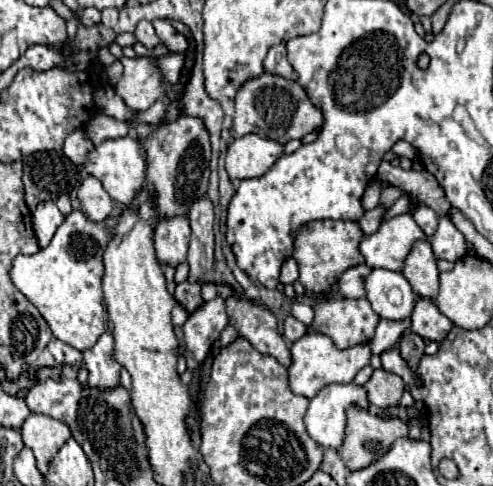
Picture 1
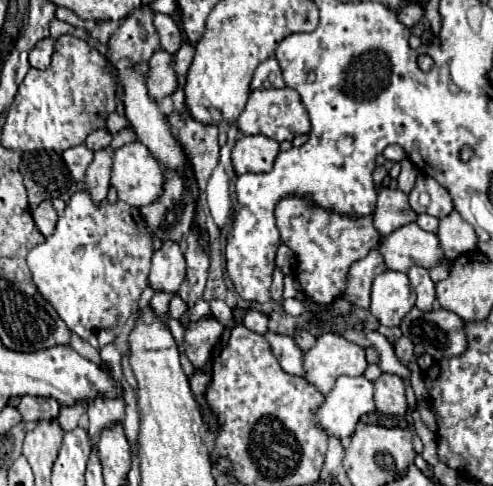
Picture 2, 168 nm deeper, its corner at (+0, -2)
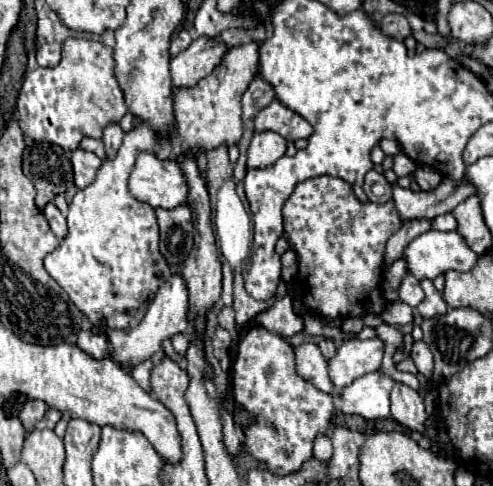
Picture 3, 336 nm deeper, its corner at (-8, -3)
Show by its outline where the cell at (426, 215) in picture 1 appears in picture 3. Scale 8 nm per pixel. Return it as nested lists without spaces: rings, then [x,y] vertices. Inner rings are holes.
[[[446,213],[446,215],[440,215],[440,217],[432,219],[432,229],[436,229],[436,231],[454,231],[456,229],[454,215]]]

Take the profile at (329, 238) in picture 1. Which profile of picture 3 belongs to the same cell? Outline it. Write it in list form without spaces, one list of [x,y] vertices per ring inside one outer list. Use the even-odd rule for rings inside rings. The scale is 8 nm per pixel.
[[[314,177],[300,183],[294,193],[288,197],[282,209],[286,233],[290,247],[298,255],[298,285],[304,297],[306,307],[324,317],[364,317],[368,313],[384,311],[382,299],[382,255],[386,239],[400,229],[402,221],[396,213],[396,207],[390,203],[362,203],[356,199],[352,187],[338,177]]]

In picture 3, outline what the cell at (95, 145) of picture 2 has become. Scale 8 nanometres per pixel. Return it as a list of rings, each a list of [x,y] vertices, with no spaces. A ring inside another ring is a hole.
[[[84,139],[84,141],[80,143],[80,147],[82,147],[82,149],[86,149],[86,151],[96,153],[100,159],[104,159],[104,157],[106,157],[106,155],[104,155],[104,143],[102,143],[100,139]]]

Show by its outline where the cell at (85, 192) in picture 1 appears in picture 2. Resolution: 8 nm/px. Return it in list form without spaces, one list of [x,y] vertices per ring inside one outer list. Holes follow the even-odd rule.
[[[102,148],[100,152],[94,154],[94,162],[86,172],[86,188],[90,190],[94,202],[102,202],[106,198],[110,186],[110,170],[112,170],[112,152],[108,148]]]

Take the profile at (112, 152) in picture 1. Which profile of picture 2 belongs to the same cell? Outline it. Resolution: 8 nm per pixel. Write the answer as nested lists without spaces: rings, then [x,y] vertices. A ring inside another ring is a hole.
[[[140,142],[126,144],[114,152],[114,166],[112,166],[112,186],[118,190],[118,198],[124,200],[130,206],[146,206],[160,198],[162,186],[164,186],[164,172],[160,164],[154,160],[154,156],[144,148]]]

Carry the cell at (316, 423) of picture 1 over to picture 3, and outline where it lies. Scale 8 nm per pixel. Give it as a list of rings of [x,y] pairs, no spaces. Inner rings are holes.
[[[378,371],[362,375],[354,379],[348,387],[342,389],[342,413],[344,415],[362,415],[364,419],[386,419],[390,415],[390,389],[394,381],[386,375],[380,375]]]

